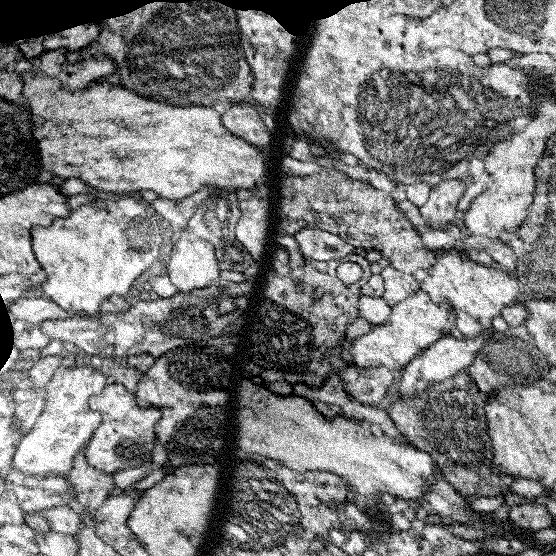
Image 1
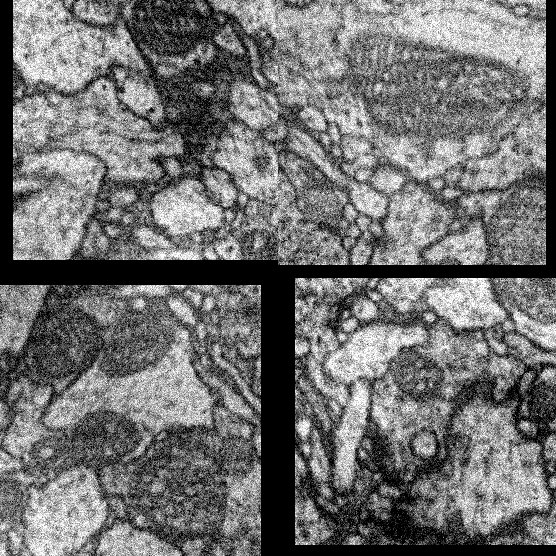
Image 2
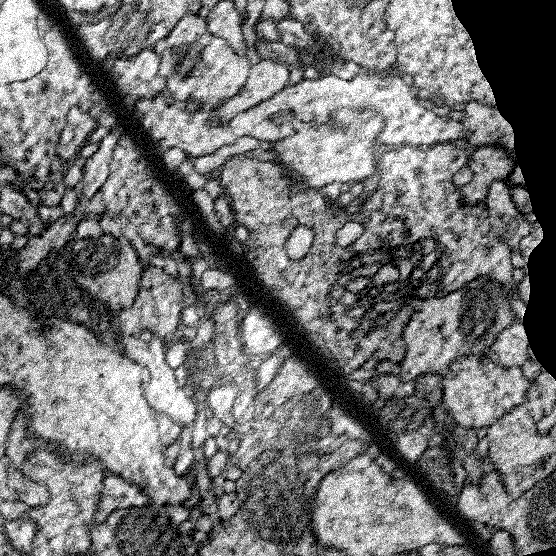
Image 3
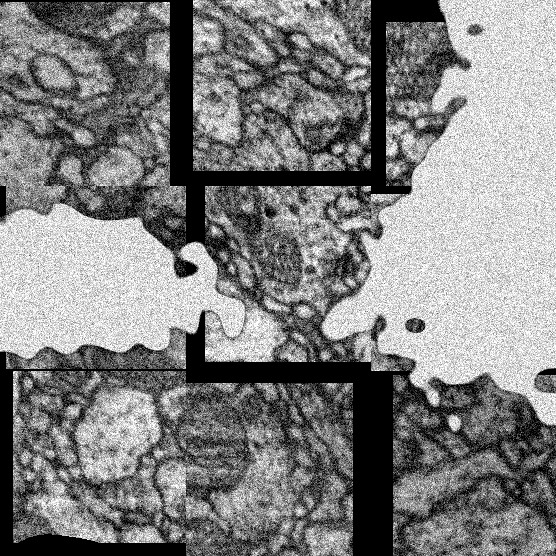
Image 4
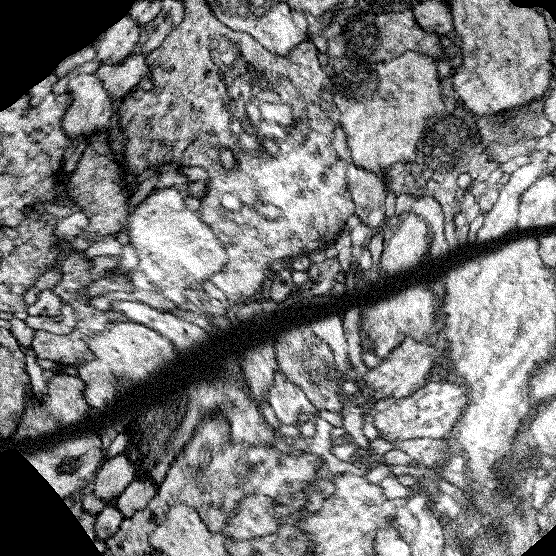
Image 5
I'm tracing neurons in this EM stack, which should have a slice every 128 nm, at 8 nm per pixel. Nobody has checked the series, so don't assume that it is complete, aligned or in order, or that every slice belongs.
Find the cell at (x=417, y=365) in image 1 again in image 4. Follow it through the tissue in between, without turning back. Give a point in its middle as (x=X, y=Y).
(x=370, y=340)

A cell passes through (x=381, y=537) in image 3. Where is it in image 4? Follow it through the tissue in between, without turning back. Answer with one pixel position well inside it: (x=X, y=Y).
(x=0, y=171)

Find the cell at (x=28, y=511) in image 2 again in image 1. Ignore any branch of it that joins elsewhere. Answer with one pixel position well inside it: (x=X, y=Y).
(x=198, y=507)

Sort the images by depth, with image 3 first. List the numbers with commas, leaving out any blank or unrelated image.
3, 5, 2, 4, 1

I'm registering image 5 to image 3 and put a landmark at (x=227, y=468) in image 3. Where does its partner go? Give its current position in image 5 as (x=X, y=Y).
(x=497, y=181)

